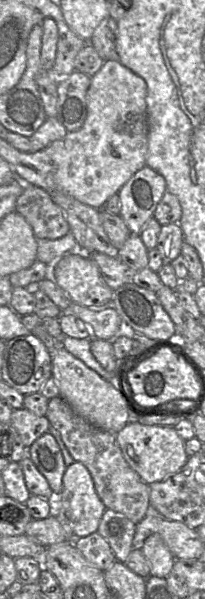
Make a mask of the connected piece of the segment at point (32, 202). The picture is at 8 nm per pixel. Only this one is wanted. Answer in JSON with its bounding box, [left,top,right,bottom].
[16,184,70,239]

